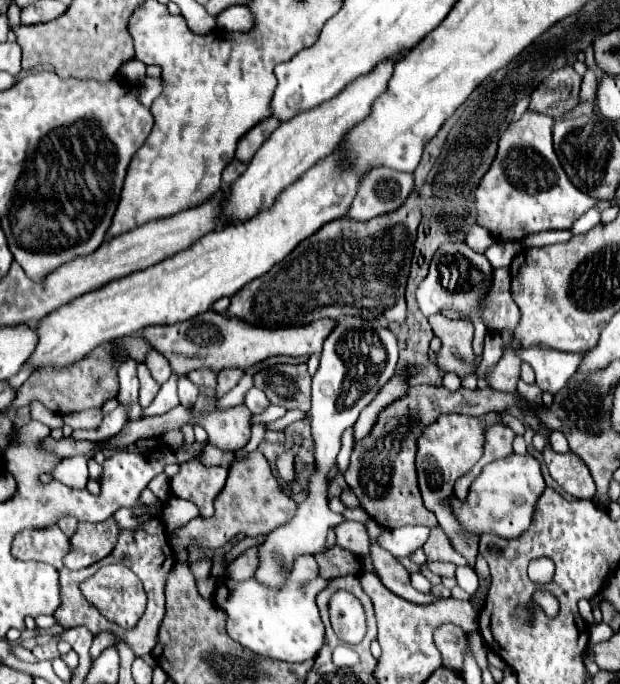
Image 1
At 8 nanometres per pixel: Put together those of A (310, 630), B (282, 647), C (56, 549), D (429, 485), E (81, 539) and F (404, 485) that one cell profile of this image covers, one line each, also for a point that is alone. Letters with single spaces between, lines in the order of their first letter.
A B
C
D
E
F

